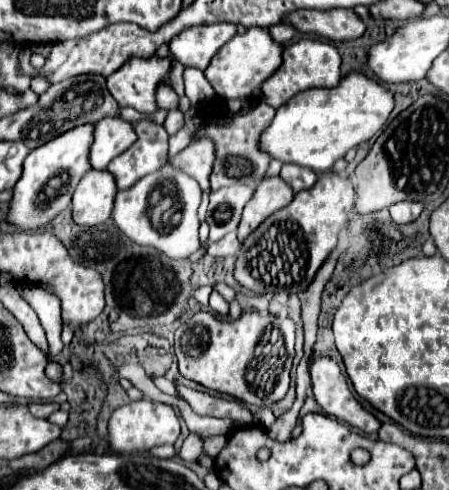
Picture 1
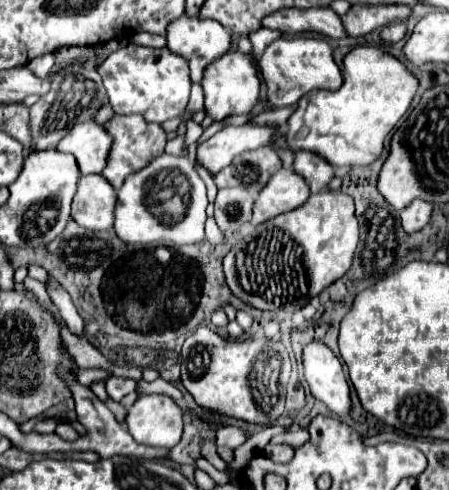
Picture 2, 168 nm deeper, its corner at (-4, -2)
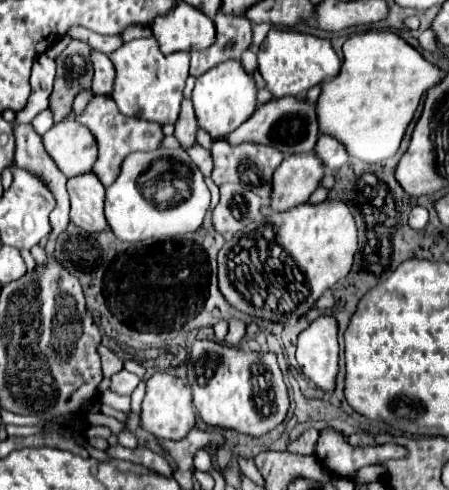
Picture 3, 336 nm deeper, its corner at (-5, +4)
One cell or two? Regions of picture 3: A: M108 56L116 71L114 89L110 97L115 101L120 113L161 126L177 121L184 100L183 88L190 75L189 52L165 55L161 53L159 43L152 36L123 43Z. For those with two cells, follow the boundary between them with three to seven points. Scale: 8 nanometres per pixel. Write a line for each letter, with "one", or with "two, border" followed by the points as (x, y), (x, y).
A: one

